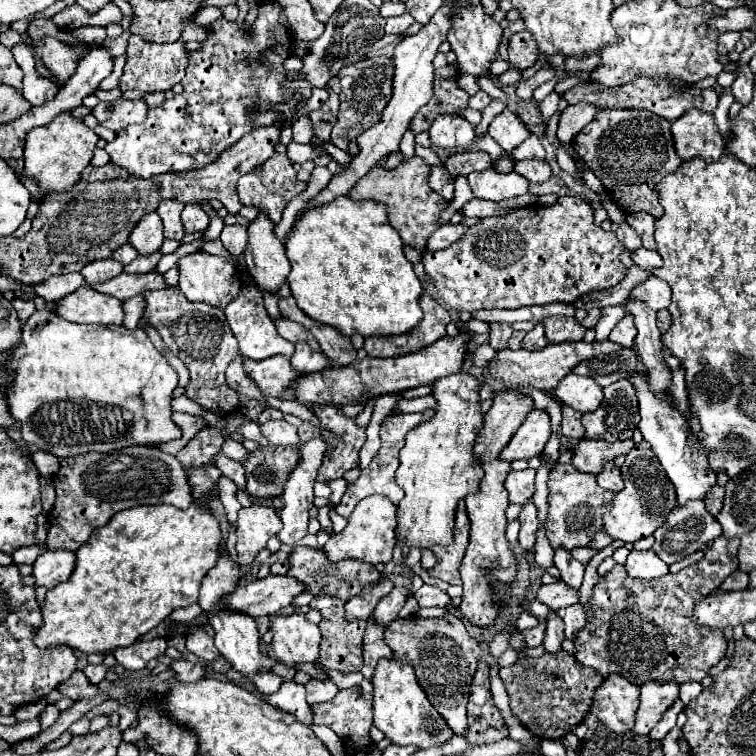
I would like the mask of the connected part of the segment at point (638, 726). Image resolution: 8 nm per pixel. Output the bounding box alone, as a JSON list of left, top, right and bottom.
[633,682,679,736]

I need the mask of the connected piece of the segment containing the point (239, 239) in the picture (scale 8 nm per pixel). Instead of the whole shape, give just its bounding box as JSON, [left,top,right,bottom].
[221,224,247,256]

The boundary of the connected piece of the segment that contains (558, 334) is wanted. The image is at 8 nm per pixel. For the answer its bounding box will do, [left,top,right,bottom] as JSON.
[543,316,585,344]

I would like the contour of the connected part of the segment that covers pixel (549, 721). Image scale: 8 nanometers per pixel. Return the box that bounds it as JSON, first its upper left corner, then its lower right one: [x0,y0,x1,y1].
[499,650,603,738]

